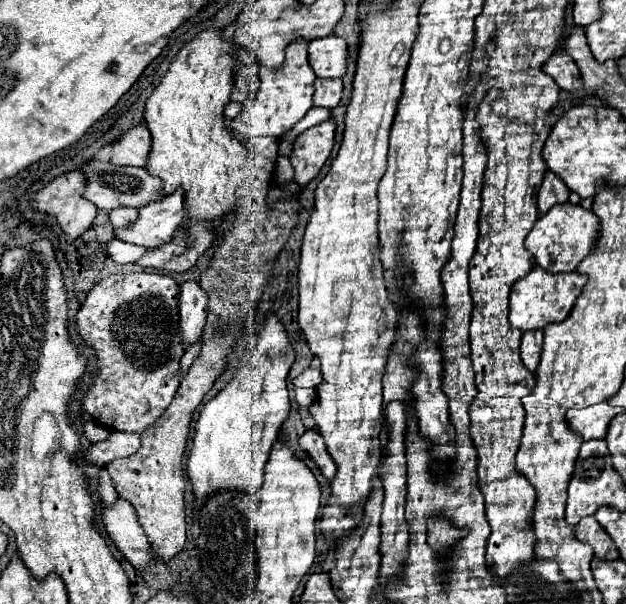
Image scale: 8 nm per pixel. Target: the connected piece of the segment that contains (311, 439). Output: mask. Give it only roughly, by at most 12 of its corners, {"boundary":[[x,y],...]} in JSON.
{"boundary":[[318,429],[300,437],[300,447],[314,459],[322,475],[332,481],[336,475]]}

